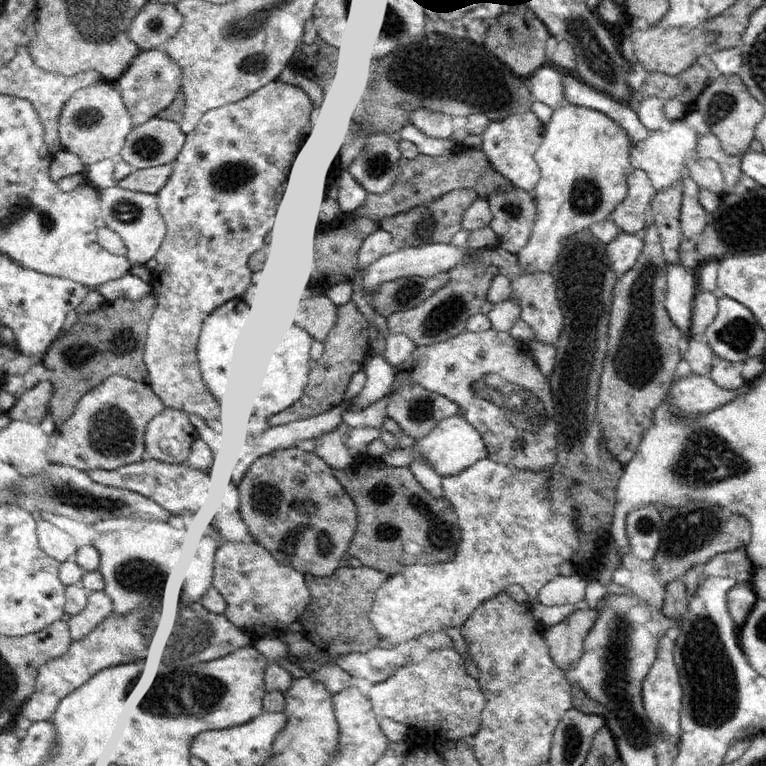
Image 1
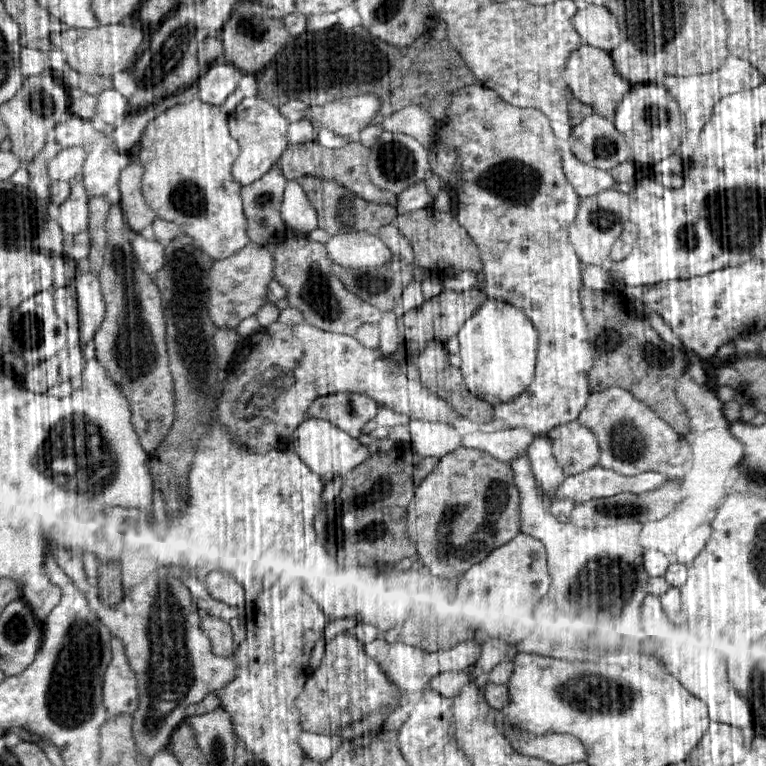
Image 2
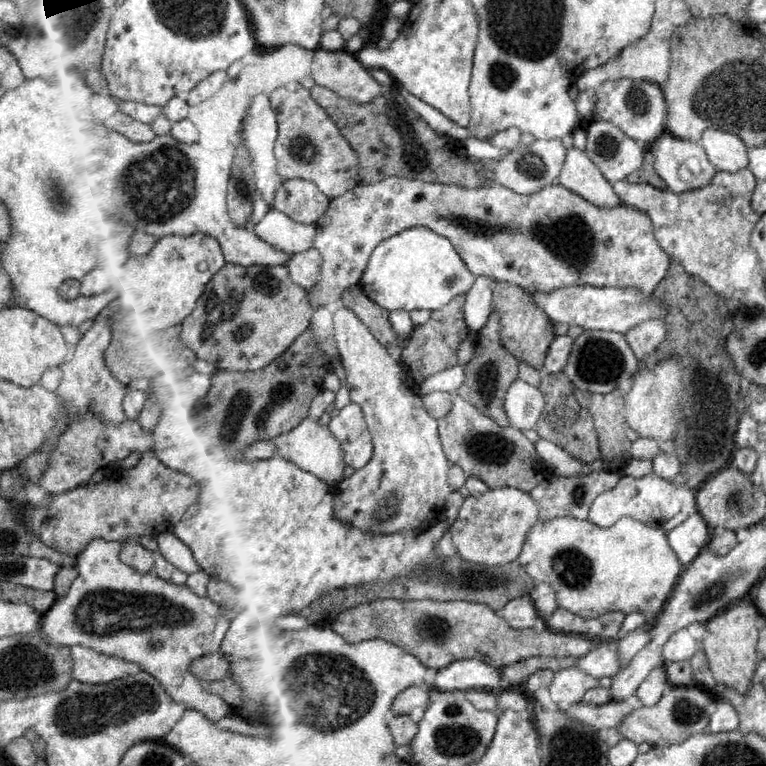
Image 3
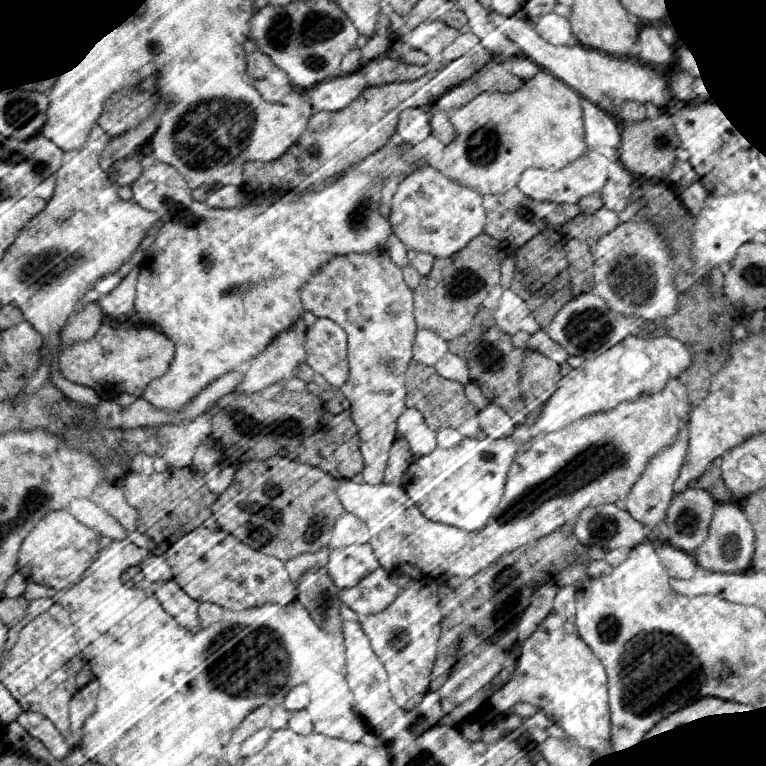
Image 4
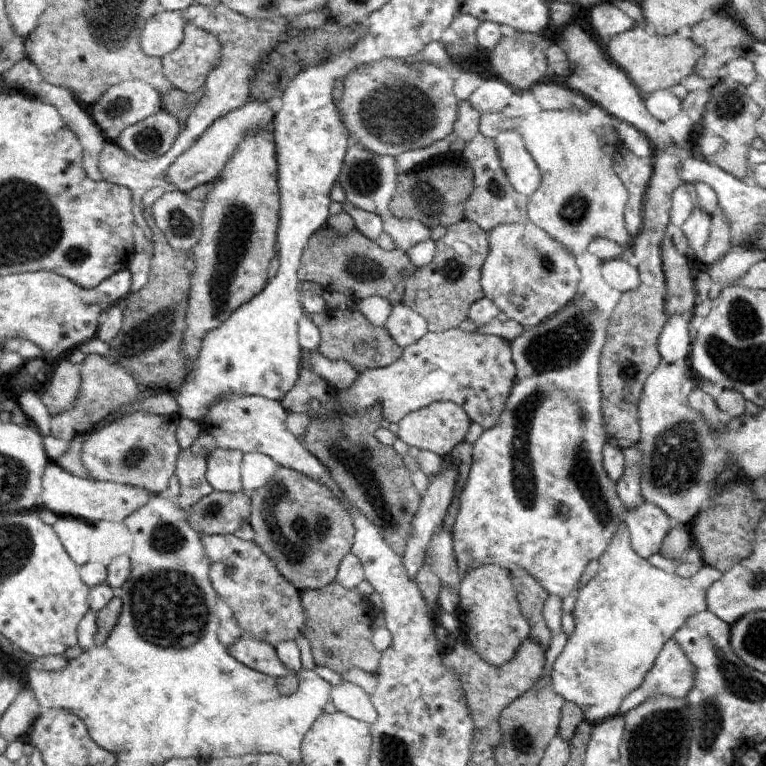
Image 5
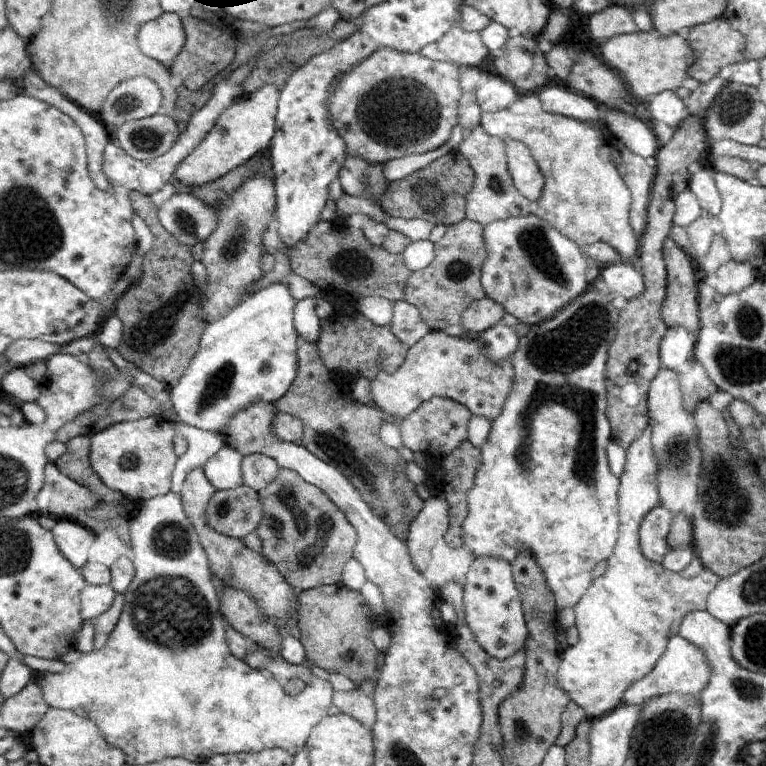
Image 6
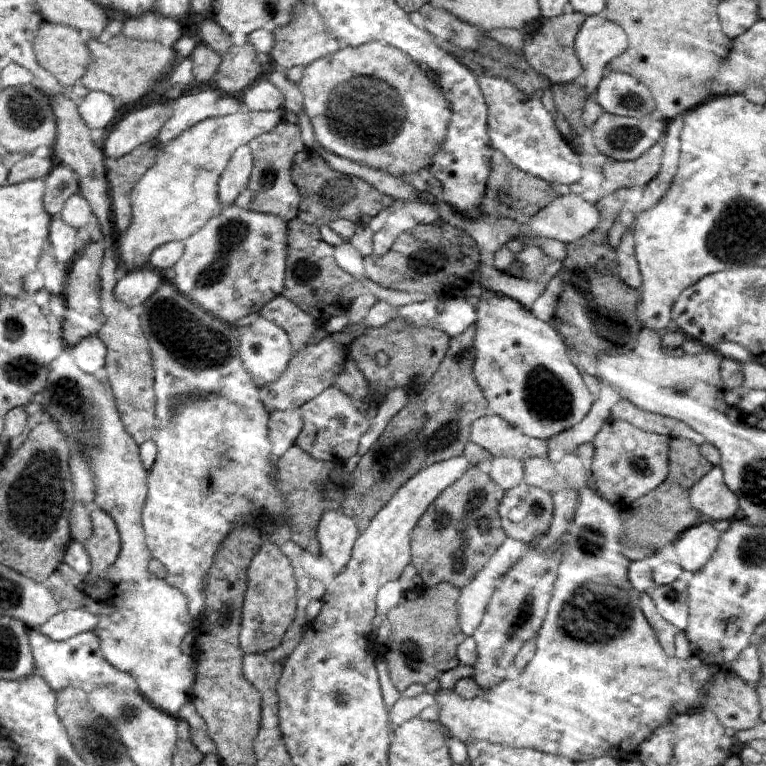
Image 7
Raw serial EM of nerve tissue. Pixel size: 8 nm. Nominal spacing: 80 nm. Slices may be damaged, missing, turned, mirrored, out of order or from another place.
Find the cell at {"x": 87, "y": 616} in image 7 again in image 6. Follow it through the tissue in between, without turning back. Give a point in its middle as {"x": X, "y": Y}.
{"x": 738, "y": 707}

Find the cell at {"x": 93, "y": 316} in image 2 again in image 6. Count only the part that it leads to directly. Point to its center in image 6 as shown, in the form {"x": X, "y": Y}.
{"x": 675, "y": 348}

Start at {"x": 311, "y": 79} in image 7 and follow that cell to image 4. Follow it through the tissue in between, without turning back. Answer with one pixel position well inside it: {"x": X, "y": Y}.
{"x": 633, "y": 271}

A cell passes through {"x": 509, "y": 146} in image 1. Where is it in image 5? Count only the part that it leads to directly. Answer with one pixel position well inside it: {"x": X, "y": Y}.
{"x": 517, "y": 165}

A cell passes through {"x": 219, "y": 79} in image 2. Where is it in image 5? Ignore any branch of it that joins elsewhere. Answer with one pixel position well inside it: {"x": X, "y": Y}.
{"x": 550, "y": 96}

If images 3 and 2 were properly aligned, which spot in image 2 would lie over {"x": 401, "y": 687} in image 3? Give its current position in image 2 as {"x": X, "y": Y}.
{"x": 81, "y": 385}

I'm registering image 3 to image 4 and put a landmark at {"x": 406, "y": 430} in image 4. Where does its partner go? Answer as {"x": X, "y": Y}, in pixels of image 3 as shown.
{"x": 388, "y": 340}

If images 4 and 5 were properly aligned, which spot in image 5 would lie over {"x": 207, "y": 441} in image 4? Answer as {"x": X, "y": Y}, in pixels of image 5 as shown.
{"x": 386, "y": 568}

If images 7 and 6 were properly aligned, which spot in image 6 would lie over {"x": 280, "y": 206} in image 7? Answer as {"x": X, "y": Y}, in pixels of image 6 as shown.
{"x": 485, "y": 206}

